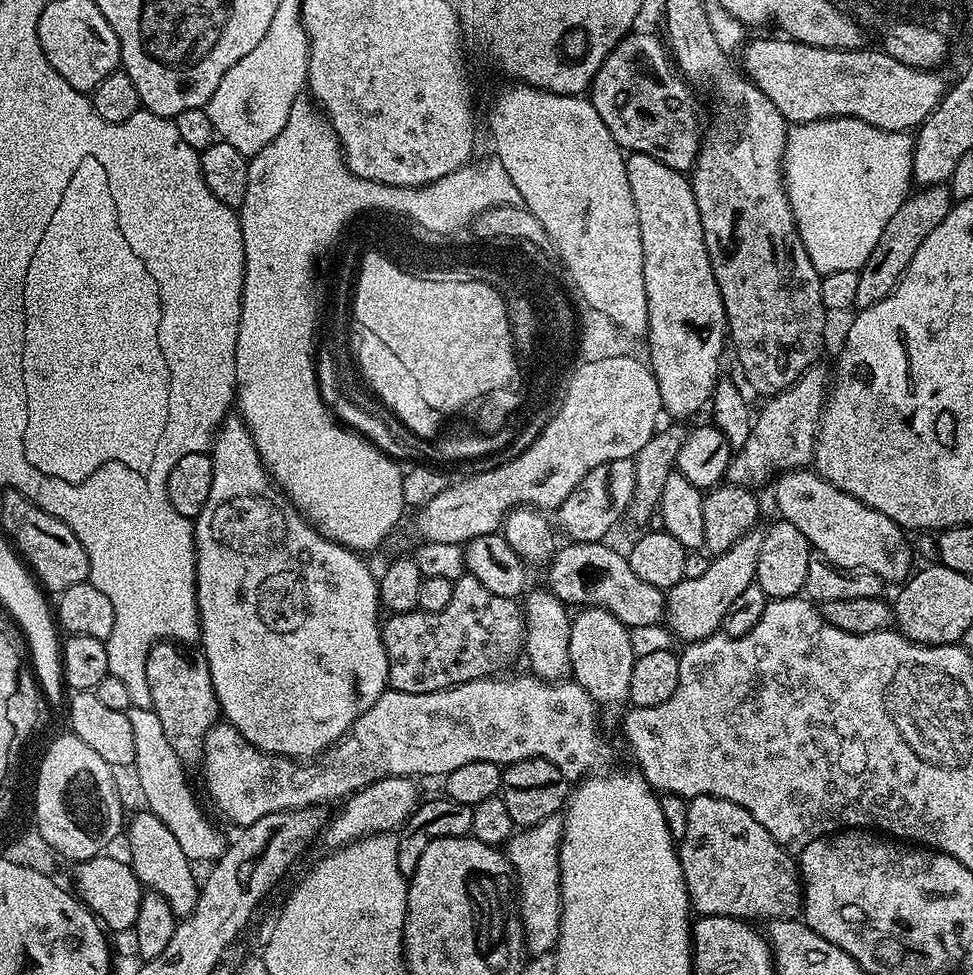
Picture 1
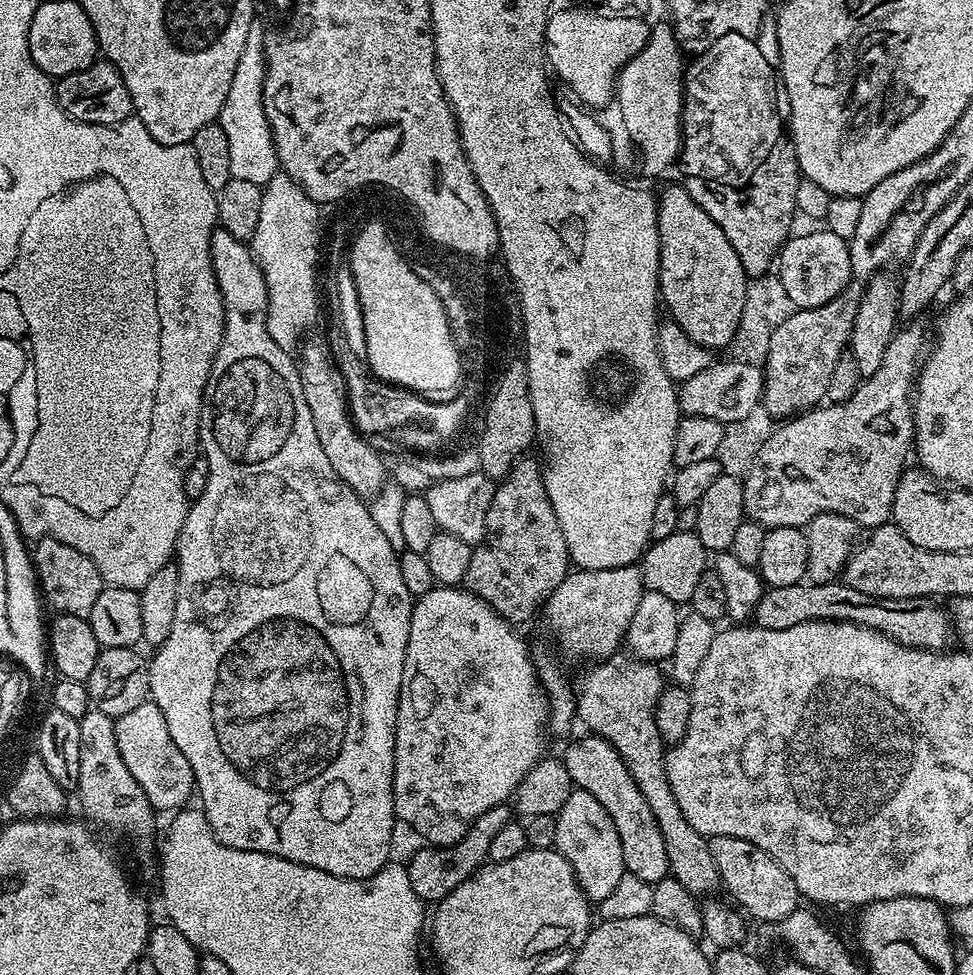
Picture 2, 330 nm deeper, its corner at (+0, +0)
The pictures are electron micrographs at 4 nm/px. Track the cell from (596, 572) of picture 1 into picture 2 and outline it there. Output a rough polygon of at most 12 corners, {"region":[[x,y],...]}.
{"region":[[843,582],[768,588],[755,627],[811,620],[873,628],[911,648],[944,650],[947,607],[879,600]]}

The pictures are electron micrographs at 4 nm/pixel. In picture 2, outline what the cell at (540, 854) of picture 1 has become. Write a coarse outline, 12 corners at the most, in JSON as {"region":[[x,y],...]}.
{"region":[[576,788],[556,817],[556,851],[598,902],[624,874],[622,838]]}

